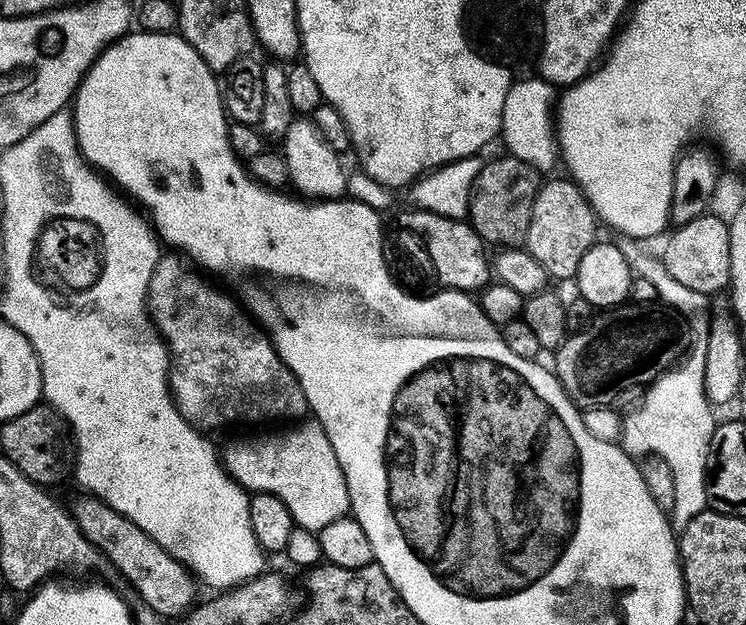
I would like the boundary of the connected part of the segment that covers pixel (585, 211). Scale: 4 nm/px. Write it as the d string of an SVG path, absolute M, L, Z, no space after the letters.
M545 179L539 185L533 209L530 211L529 233L524 240L526 251L548 271L553 281L571 281L578 270L578 262L582 262L586 250L590 250L590 246L598 240L596 211L592 209L590 202L584 197L584 191L576 185L575 180L563 179Z

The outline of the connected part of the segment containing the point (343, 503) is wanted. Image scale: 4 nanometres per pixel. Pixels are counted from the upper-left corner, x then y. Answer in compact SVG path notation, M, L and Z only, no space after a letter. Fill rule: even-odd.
M308 418L289 428L292 428L289 432L276 432L273 436L256 436L253 440L234 441L225 452L223 449L222 463L228 475L249 493L265 492L282 498L282 502L286 502L286 510L290 510L293 525L318 534L322 526L349 515L346 478L342 474L338 454L334 454L334 446L330 446L330 438L319 420Z

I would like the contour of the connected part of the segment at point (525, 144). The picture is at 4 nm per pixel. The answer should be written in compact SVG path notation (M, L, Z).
M517 79L506 94L506 106L502 106L502 122L499 139L504 140L503 151L509 156L526 162L539 174L548 174L558 164L558 145L554 127L554 88L545 80Z

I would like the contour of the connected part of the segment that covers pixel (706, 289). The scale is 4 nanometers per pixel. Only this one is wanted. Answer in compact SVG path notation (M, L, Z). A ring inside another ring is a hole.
M705 214L686 222L680 227L673 227L667 233L668 241L664 244L662 261L666 270L675 281L682 282L687 289L713 297L728 288L730 278L730 230L729 223ZM672 232L672 233L671 233Z

